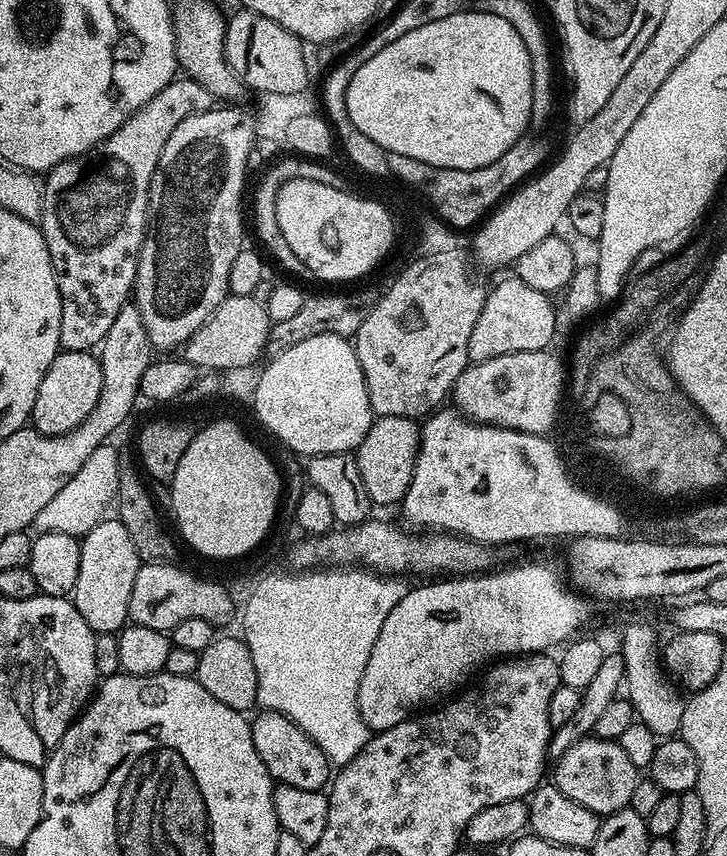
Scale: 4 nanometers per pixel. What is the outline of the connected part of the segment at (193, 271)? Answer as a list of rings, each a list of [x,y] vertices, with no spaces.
[[[214,106],[209,112],[193,112],[178,126],[174,126],[174,134],[166,138],[166,146],[162,146],[162,154],[158,158],[158,166],[150,178],[150,194],[148,195],[148,233],[144,236],[142,250],[138,258],[138,270],[136,271],[136,287],[134,289],[134,303],[142,314],[142,326],[146,326],[146,334],[150,338],[153,349],[176,348],[179,349],[186,343],[210,318],[210,314],[224,299],[230,295],[228,283],[230,282],[230,266],[234,266],[234,258],[245,247],[244,224],[246,228],[246,212],[240,209],[240,203],[244,200],[244,175],[250,172],[248,159],[257,143],[256,121],[257,117],[251,112],[243,112],[236,106]]]

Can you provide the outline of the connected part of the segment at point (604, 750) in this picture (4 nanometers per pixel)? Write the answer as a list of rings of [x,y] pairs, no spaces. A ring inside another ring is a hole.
[[[595,734],[574,742],[566,754],[555,757],[556,769],[551,769],[550,780],[566,798],[586,806],[586,810],[595,812],[603,818],[629,807],[632,803],[634,786],[638,779],[638,769],[630,758],[626,758],[622,746],[615,740],[600,740]]]

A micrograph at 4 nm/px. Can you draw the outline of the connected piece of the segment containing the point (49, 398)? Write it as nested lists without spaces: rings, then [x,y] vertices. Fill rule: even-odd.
[[[92,352],[56,353],[54,362],[50,362],[50,370],[42,378],[38,386],[38,398],[34,398],[31,427],[47,436],[66,434],[74,430],[98,406],[98,394],[102,394],[102,366]]]

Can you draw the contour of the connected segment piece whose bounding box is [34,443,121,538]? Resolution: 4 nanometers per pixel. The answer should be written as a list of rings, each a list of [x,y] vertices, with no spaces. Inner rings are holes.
[[[111,443],[98,446],[98,450],[94,450],[94,454],[86,458],[86,462],[82,462],[82,470],[78,470],[78,474],[74,474],[74,478],[70,478],[70,482],[66,482],[66,486],[62,486],[62,490],[58,490],[58,494],[54,494],[54,498],[50,498],[50,502],[46,502],[42,510],[38,510],[38,518],[34,525],[37,533],[57,532],[82,538],[105,519],[107,512],[104,511],[107,508],[109,511],[116,498],[120,473],[118,458],[121,453],[112,447]]]

